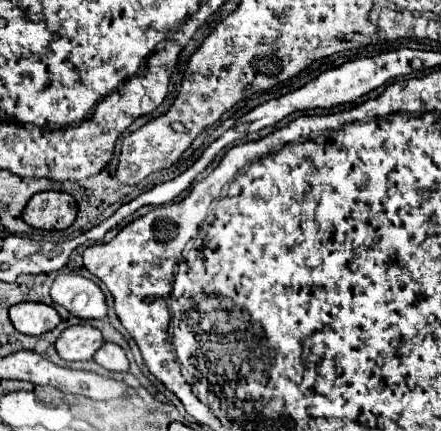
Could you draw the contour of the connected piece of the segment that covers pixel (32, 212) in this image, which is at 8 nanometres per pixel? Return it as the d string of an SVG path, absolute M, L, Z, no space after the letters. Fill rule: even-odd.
M39 192L23 210L23 220L33 228L65 230L75 222L77 202L67 192Z

